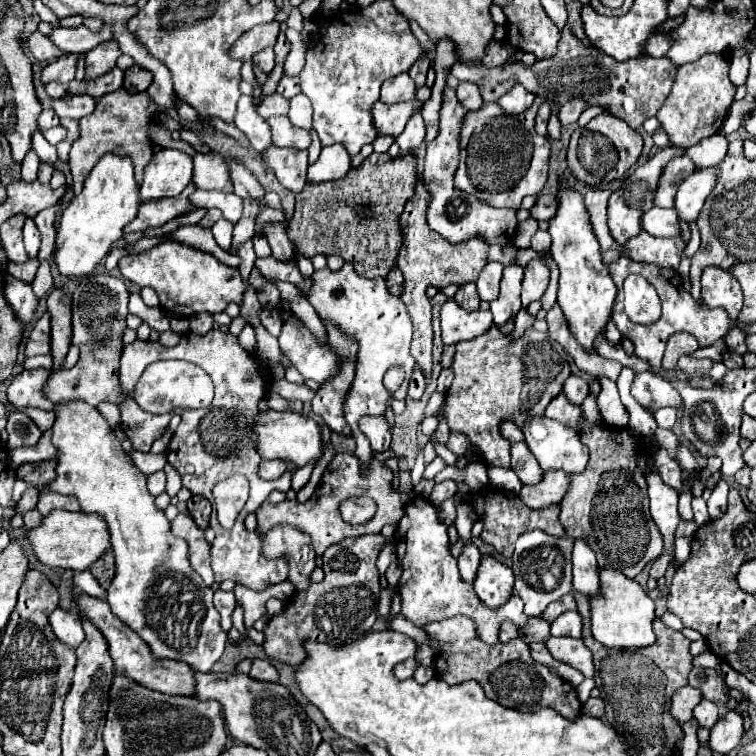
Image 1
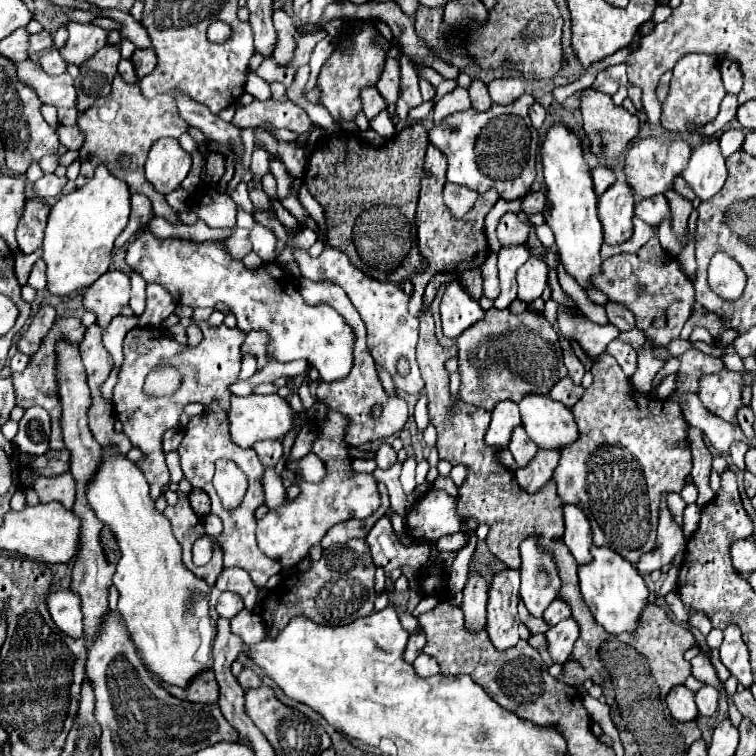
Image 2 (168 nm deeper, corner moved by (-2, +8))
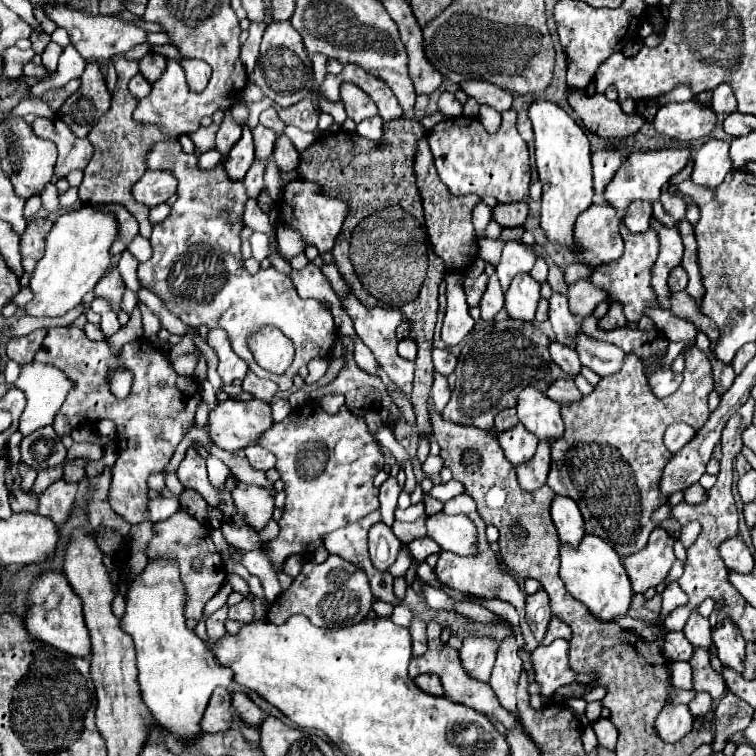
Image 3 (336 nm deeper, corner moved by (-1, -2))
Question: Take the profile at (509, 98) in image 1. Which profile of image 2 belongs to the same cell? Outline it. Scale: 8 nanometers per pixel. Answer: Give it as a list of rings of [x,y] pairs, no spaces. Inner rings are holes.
[[[520,76],[498,78],[488,84],[488,92],[494,104],[512,104],[526,92],[526,82]]]

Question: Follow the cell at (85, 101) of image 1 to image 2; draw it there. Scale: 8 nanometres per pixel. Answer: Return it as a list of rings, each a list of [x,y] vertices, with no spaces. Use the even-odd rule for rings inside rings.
[[[24,60],[18,64],[18,76],[26,84],[32,84],[44,104],[52,104],[56,108],[76,108],[76,88],[70,74],[64,72],[64,76],[48,76],[40,66]]]

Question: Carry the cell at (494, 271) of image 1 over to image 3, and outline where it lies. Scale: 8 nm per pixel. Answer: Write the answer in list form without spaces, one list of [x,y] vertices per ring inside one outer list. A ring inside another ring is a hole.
[[[493,274],[489,278],[489,284],[487,284],[487,290],[481,298],[481,320],[493,320],[495,314],[503,308],[503,290],[499,286],[499,280],[497,280],[497,274]]]

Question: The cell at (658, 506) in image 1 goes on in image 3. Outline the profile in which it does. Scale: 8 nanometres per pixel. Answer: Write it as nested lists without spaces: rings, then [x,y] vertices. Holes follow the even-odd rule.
[[[656,528],[651,532],[649,542],[643,550],[623,560],[633,592],[643,594],[645,590],[655,588],[665,580],[675,562],[674,542],[671,534],[662,528]]]

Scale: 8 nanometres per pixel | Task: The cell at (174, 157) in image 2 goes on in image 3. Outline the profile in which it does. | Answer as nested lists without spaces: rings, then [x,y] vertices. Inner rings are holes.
[[[147,170],[141,180],[133,186],[133,198],[149,208],[167,202],[169,196],[175,194],[175,176],[161,170]]]

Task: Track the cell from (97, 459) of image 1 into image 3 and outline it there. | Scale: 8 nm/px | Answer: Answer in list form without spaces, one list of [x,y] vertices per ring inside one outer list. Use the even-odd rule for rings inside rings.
[[[155,558],[149,560],[145,572],[135,578],[127,592],[127,610],[121,618],[123,630],[133,638],[135,652],[137,652],[137,668],[139,668],[139,686],[141,696],[153,718],[163,726],[163,730],[169,730],[181,742],[191,742],[195,736],[201,734],[201,718],[207,708],[207,702],[217,686],[229,686],[233,679],[233,671],[230,668],[223,668],[215,662],[211,650],[207,644],[195,636],[193,630],[185,626],[185,614],[183,614],[183,582],[179,578],[179,568],[175,560],[169,558]]]

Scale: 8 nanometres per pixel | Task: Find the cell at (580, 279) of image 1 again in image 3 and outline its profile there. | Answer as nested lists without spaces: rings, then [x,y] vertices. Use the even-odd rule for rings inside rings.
[[[533,100],[529,104],[527,114],[533,124],[535,160],[537,160],[539,180],[543,184],[541,226],[551,242],[561,244],[573,252],[571,228],[575,226],[575,218],[593,204],[589,140],[581,130],[581,126],[561,106],[549,100]]]

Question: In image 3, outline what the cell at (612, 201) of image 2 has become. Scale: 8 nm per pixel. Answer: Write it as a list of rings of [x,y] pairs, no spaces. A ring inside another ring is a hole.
[[[607,204],[591,206],[591,210],[579,214],[573,228],[573,242],[579,246],[581,256],[575,256],[575,260],[595,268],[619,258],[623,252],[619,222],[617,210]]]

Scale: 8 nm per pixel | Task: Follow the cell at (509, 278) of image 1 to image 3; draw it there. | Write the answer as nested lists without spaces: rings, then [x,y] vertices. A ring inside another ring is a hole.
[[[509,240],[503,246],[501,262],[497,264],[497,276],[501,280],[501,288],[507,288],[513,276],[517,276],[519,272],[531,272],[533,264],[535,264],[535,254],[519,240]]]

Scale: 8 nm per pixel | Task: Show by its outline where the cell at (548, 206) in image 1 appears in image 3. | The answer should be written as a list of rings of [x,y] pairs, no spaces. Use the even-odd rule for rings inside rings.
[[[527,202],[519,204],[497,204],[491,212],[491,220],[497,222],[501,228],[517,228],[525,222],[529,214]]]

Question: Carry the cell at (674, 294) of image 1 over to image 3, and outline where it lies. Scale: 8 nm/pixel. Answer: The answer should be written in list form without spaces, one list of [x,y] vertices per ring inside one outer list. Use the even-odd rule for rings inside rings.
[[[625,224],[619,226],[619,234],[623,238],[625,244],[625,252],[621,254],[621,258],[609,262],[609,264],[601,264],[593,270],[591,274],[591,282],[595,282],[595,286],[603,286],[603,290],[607,290],[611,294],[611,300],[617,300],[623,304],[625,310],[625,318],[629,320],[637,320],[643,316],[643,310],[647,306],[657,308],[657,300],[655,300],[655,292],[651,290],[651,266],[655,264],[655,256],[659,254],[659,238],[655,234],[655,230],[645,230],[641,234],[633,234],[625,228]]]

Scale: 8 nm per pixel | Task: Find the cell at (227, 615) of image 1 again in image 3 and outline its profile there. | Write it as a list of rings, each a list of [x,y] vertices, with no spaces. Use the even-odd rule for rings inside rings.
[[[243,598],[239,604],[231,606],[231,608],[229,608],[229,618],[239,620],[239,622],[245,622],[245,624],[253,622],[253,618],[255,618],[253,602],[251,602],[251,600],[247,600],[247,598]]]

